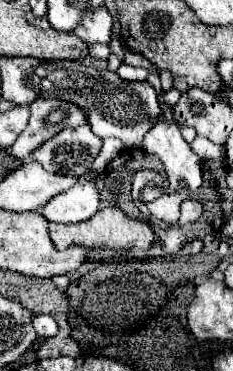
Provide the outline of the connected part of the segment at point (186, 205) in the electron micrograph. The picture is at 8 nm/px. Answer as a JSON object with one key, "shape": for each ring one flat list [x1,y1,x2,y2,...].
{"shape":[[187,199,181,203,181,217,179,217,179,223,177,225,187,225,191,221,197,221,199,215,203,211,203,205,195,199]]}

